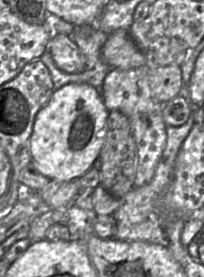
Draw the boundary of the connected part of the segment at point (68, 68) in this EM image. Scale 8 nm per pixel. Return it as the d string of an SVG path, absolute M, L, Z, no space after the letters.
M58 33L49 39L47 50L56 66L65 73L80 73L85 69L85 56L70 36Z

